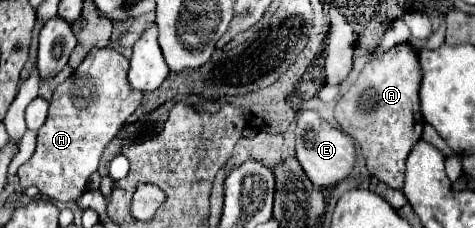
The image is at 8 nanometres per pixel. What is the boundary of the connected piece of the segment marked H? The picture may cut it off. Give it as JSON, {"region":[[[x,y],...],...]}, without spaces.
{"region":[[[92,49],[78,71],[58,85],[48,117],[38,129],[36,151],[18,169],[22,189],[36,185],[42,195],[56,201],[76,201],[82,195],[88,177],[98,169],[104,147],[142,103],[142,93],[128,83],[128,67],[130,61],[114,49]]]}

